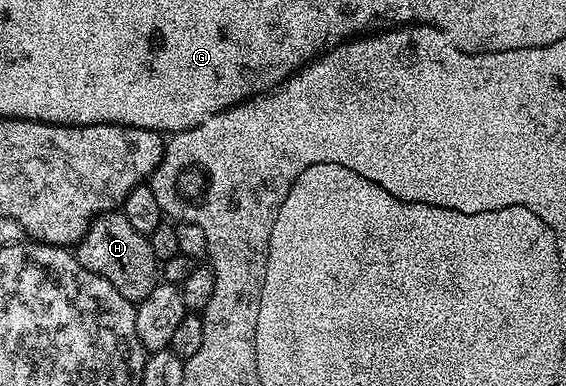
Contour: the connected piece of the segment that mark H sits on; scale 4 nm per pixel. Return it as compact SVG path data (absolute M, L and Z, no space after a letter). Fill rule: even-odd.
M122 210L106 211L104 215L98 215L79 239L74 252L85 269L105 277L105 281L109 281L109 285L113 285L121 297L132 301L144 299L149 297L156 285L157 260L151 248L151 240L129 225Z

